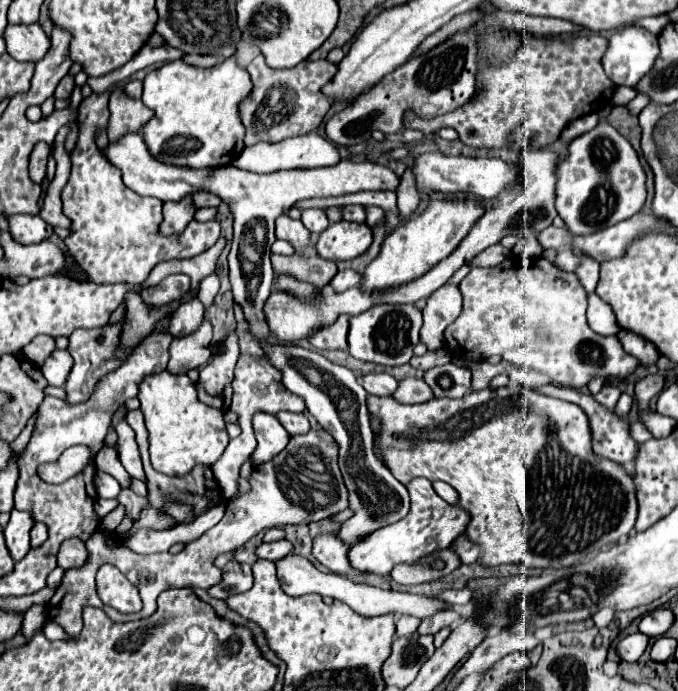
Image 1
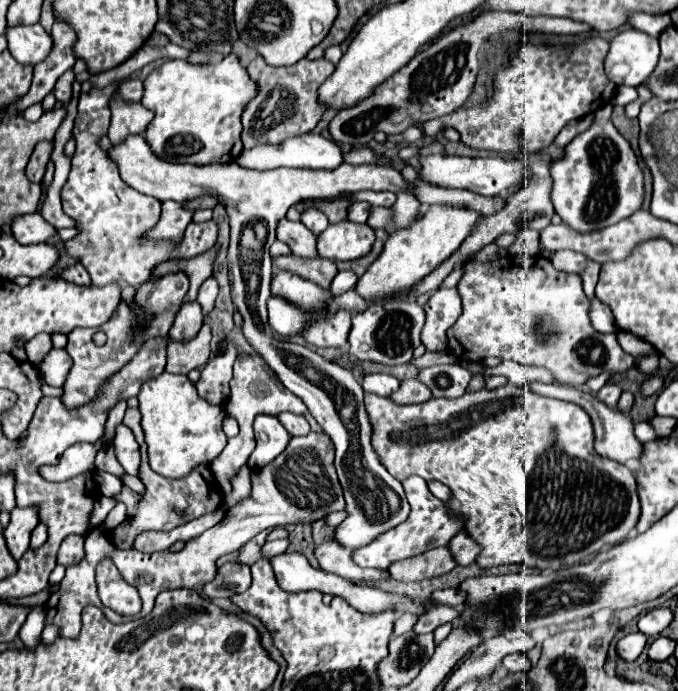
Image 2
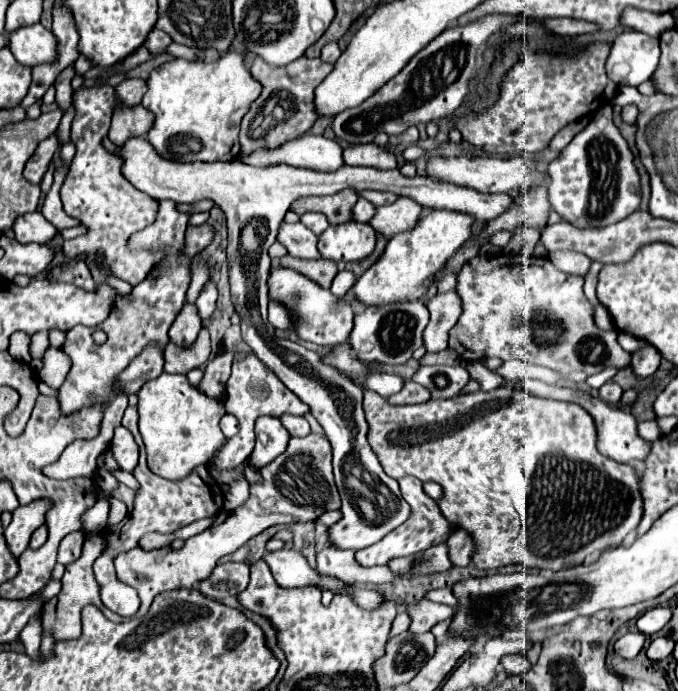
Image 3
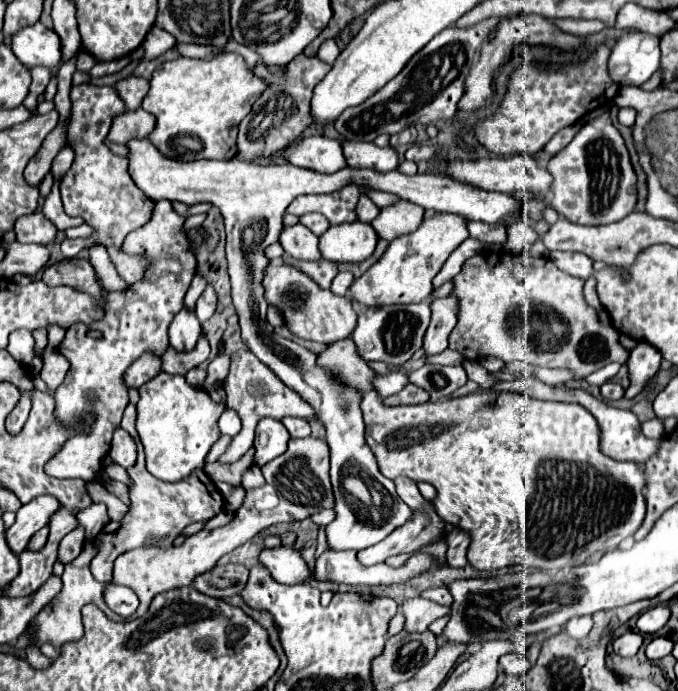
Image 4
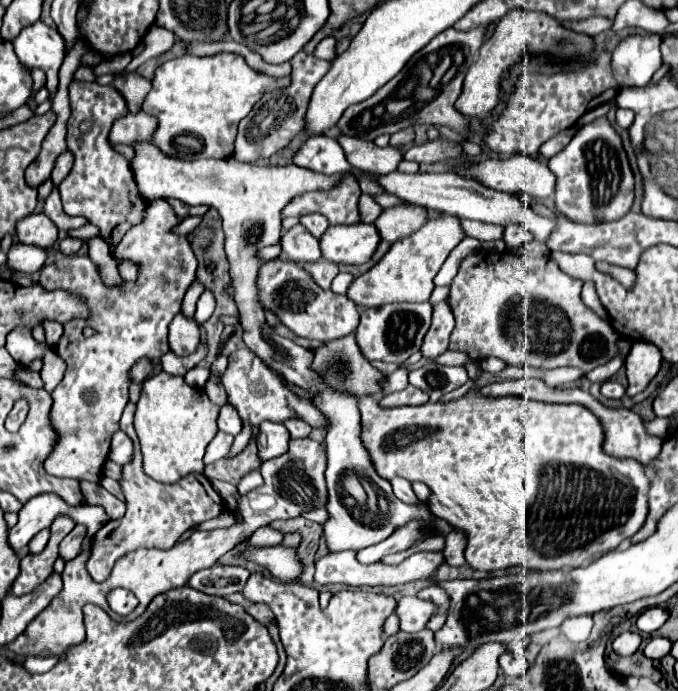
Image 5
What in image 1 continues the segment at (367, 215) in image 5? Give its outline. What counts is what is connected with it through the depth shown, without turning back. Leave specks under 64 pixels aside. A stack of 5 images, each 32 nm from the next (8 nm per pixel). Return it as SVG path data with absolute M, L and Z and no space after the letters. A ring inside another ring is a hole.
M356 204L356 206L344 206L344 220L350 220L350 222L364 222L366 220L366 208Z

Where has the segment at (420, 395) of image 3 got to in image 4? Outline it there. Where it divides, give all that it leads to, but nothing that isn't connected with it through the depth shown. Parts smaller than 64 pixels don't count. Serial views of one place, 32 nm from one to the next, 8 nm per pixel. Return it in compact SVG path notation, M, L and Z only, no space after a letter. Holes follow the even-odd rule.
M408 384L402 392L392 394L388 398L384 398L386 406L402 406L402 404L424 404L428 402L428 392L424 392L422 388L416 388L414 384Z

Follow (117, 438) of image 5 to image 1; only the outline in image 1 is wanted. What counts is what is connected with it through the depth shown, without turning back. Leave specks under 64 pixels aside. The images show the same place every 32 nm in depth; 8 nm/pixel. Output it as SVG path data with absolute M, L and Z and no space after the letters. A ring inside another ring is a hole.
M122 420L122 422L116 426L116 434L118 434L116 452L118 452L118 458L120 458L122 466L126 468L126 472L128 472L132 478L144 480L144 470L142 470L142 462L140 462L140 452L138 452L138 444L136 444L136 440L134 440L132 428Z

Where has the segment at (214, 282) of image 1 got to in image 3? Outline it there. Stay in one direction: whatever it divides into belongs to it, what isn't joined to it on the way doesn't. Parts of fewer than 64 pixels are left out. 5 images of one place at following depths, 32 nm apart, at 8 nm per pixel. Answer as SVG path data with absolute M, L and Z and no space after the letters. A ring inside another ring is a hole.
M208 282L208 284L204 286L204 290L200 292L198 300L196 300L196 308L198 308L202 320L208 320L208 318L212 316L214 308L216 308L216 296L218 296L216 286L214 286L212 282Z

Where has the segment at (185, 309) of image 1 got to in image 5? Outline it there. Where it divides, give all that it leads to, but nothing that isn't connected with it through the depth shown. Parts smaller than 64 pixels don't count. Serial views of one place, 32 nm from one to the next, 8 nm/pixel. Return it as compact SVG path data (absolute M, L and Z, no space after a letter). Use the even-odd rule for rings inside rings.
M182 314L174 316L170 324L170 350L176 356L188 356L200 346L200 332L194 318L184 318Z

